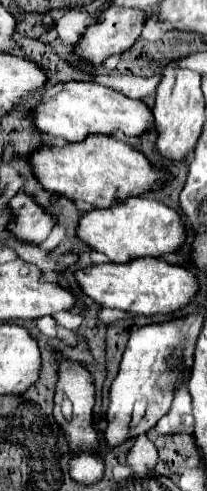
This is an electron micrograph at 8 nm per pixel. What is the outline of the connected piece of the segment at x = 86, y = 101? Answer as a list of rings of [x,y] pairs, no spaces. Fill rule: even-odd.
[[[70,81],[46,89],[38,111],[32,113],[32,119],[42,133],[66,139],[68,143],[80,143],[88,135],[112,135],[114,131],[122,131],[126,137],[142,137],[150,127],[154,127],[152,109],[146,103],[128,99],[104,85],[84,81]]]

